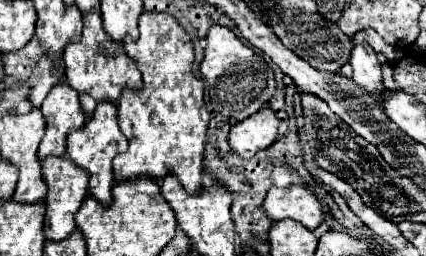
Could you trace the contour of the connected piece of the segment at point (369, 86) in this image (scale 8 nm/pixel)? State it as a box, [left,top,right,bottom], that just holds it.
[349,40,385,98]

